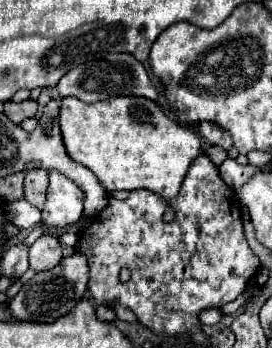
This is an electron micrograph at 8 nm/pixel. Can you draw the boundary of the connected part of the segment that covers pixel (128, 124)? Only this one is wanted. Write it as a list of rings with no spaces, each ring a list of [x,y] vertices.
[[[116,96],[96,104],[62,98],[60,132],[68,156],[92,170],[108,194],[118,190],[156,190],[164,198],[178,194],[190,162],[200,154],[200,136],[172,122],[154,100]]]

